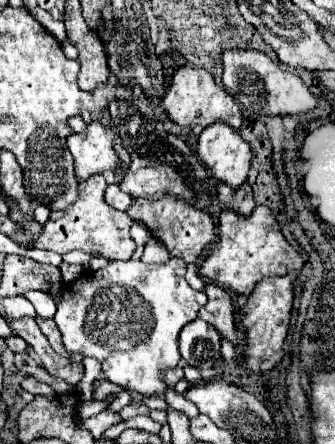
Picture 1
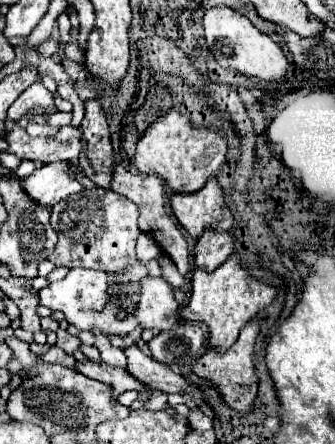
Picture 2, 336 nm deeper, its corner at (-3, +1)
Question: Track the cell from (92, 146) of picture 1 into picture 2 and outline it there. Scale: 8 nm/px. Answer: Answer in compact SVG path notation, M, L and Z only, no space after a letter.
M55 161L41 165L39 169L35 169L35 173L31 173L31 177L25 179L23 189L31 195L31 199L51 207L61 199L83 191L83 185L79 183L71 167L73 163L69 161Z

